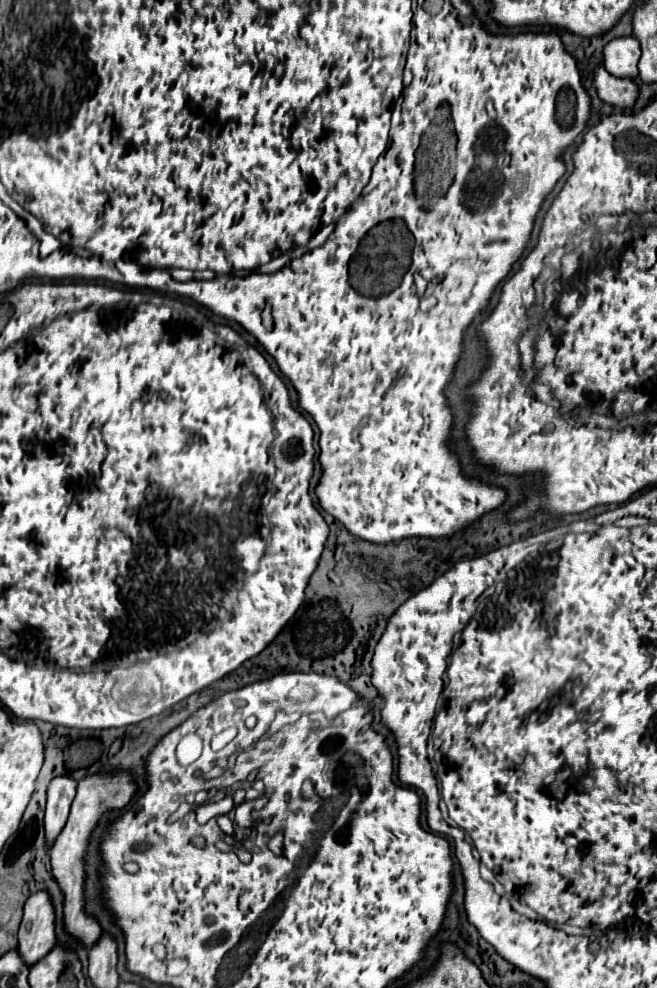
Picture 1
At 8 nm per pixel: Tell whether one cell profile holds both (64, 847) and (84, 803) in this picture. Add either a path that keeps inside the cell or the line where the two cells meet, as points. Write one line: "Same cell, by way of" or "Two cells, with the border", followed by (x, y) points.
Same cell, by way of (80, 824)

